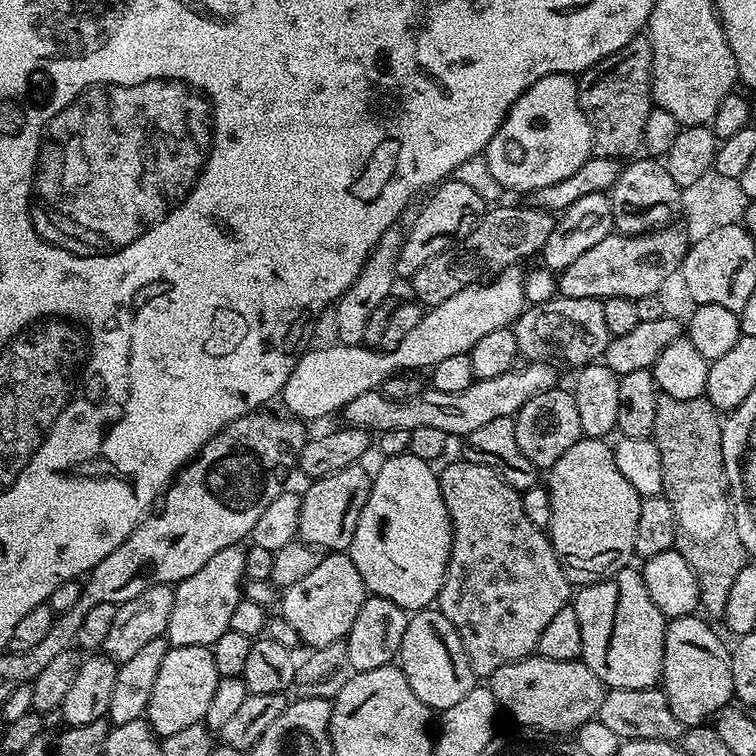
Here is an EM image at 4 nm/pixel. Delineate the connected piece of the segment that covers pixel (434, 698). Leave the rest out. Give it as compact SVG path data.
M435 607L421 608L409 615L406 634L402 634L402 646L398 657L398 667L404 671L410 682L410 690L422 698L429 710L443 710L455 706L470 694L474 687L474 673L470 658L462 646L458 630Z

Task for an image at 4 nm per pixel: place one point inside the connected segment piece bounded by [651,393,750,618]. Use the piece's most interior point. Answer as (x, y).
(687, 432)

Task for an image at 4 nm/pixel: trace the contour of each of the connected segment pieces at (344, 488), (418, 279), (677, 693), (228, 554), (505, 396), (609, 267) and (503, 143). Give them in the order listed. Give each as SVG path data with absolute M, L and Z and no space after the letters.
M351 464L346 466L346 470L331 472L322 477L321 480L311 481L307 485L309 488L303 489L300 497L302 510L300 511L299 539L303 540L305 544L328 552L343 552L351 549L354 530L358 526L358 518L362 514L362 506L366 506L366 498L370 498L372 493L372 482L373 477L368 476L367 470L360 464Z
M492 206L485 211L483 218L478 222L478 226L474 226L474 230L469 234L465 240L459 240L453 246L448 248L442 254L438 254L434 258L430 258L430 262L426 262L426 266L421 266L417 272L410 277L410 284L412 284L412 292L417 301L421 305L431 306L433 304L441 304L446 302L446 298L454 298L454 294L458 294L458 290L466 290L471 284L478 284L486 280L491 280L492 277L496 276L500 272L505 272L507 268L517 267L521 262L519 260L528 260L531 256L539 257L543 253L544 247L546 246L546 238L550 238L550 230L554 230L556 225L557 217L553 213L547 212L545 208L533 208L531 206L525 206L525 208L496 208L500 206Z
M699 615L677 616L667 621L664 630L664 675L662 687L668 695L670 710L682 726L695 726L711 721L717 712L729 707L734 700L732 681L732 657L729 645L720 641L720 636L707 624L707 619L699 620Z
M240 544L230 546L226 550L218 550L198 574L180 581L174 588L174 610L170 610L170 622L166 639L173 648L178 646L209 647L222 634L229 632L230 618L234 608L242 599L242 585L246 579L244 574L245 549Z
M530 362L526 370L512 370L506 374L498 374L498 378L476 379L466 390L458 390L458 394L445 394L431 386L423 392L414 394L405 400L389 400L383 391L358 394L354 402L342 409L343 423L353 428L367 428L379 434L386 430L418 430L418 426L438 426L449 438L467 438L474 430L486 426L486 422L503 416L515 417L516 413L526 406L534 394L542 394L546 390L557 387L556 372L551 363Z
M665 226L655 230L649 230L634 236L623 234L613 234L602 238L598 246L586 250L575 260L566 266L558 276L558 292L561 296L570 298L607 298L610 296L625 296L628 300L636 301L643 296L657 295L660 287L668 279L675 277L680 271L680 263L684 261L684 256L688 252L689 240L683 227Z
M567 72L538 78L514 102L482 155L490 166L490 174L509 193L530 194L574 174L582 162L594 155L590 122L586 122L580 105L577 81Z

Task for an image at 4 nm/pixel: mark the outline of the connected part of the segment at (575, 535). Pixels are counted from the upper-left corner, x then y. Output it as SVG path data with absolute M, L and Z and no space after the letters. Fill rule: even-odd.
M581 438L546 472L546 487L550 494L552 511L552 549L556 552L566 578L576 586L597 584L600 580L606 580L629 567L636 556L634 530L638 530L638 510L642 497L636 493L634 486L630 486L630 482L626 482L626 478L622 478L622 470L618 470L614 462L612 448L604 444L607 443L600 438Z

